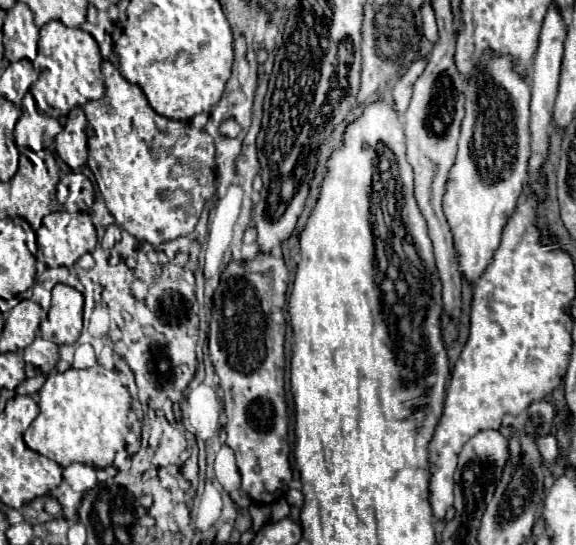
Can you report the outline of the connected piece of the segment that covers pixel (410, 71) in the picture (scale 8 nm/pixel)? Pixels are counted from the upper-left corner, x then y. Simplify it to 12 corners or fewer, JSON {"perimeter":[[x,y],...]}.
{"perimeter":[[425,58],[405,70],[393,86],[391,104],[399,116],[407,110],[413,84],[425,70]]}

